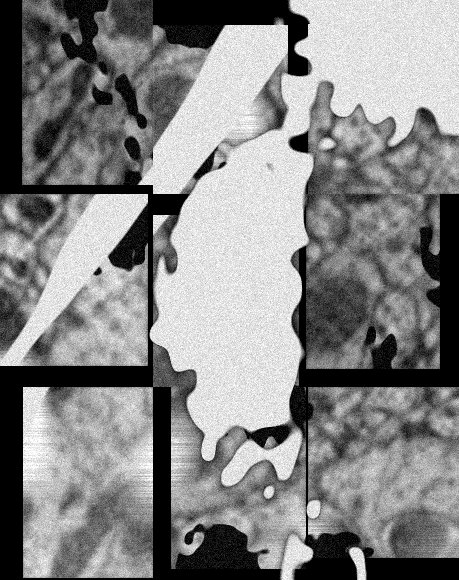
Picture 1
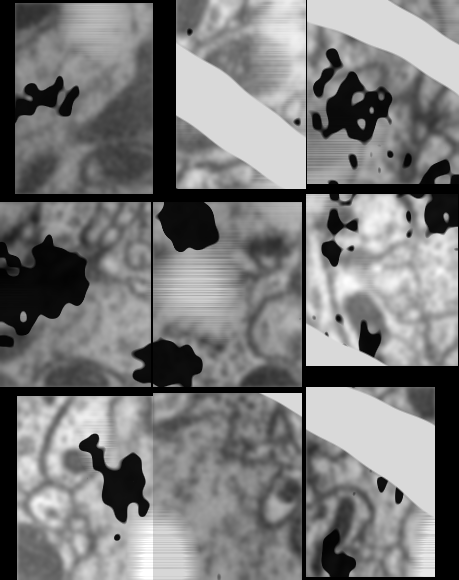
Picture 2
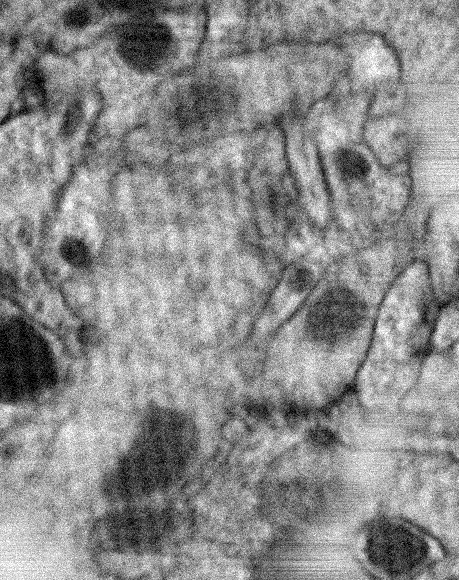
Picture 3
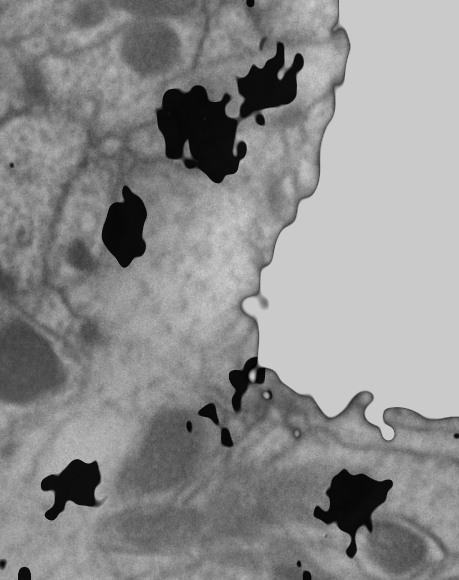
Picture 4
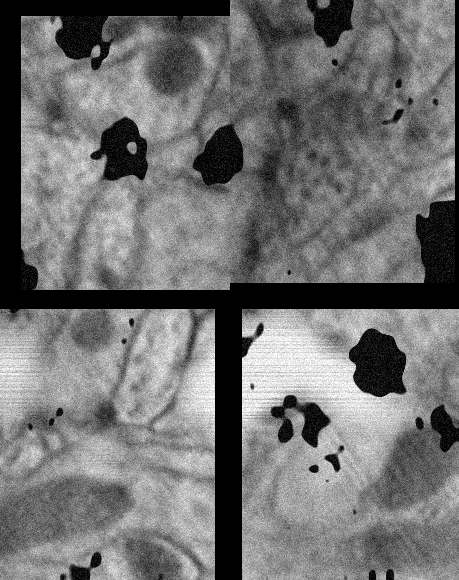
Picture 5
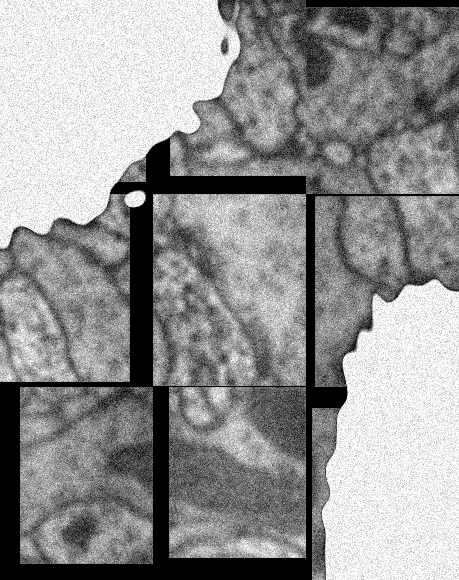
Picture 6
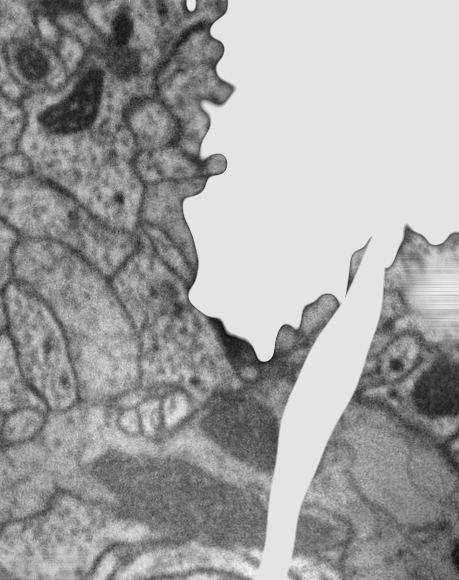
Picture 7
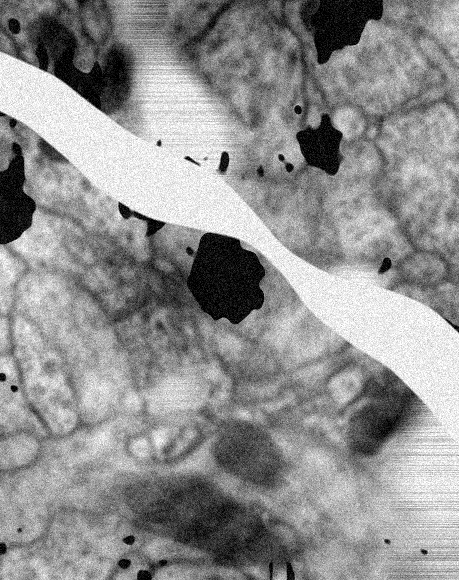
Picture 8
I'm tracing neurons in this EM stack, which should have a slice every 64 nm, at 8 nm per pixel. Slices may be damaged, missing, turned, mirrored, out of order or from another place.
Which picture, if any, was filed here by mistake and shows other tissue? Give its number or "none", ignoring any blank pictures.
none

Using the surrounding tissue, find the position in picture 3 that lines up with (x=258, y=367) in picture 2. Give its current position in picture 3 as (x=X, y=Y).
(x=276, y=528)

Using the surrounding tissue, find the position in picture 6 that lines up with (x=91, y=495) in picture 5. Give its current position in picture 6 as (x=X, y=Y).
(x=143, y=461)

